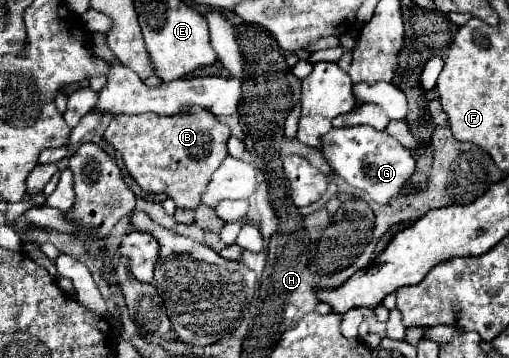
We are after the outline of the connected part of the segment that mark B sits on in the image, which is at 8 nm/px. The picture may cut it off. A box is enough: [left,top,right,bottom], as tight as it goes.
[103,105,229,209]

